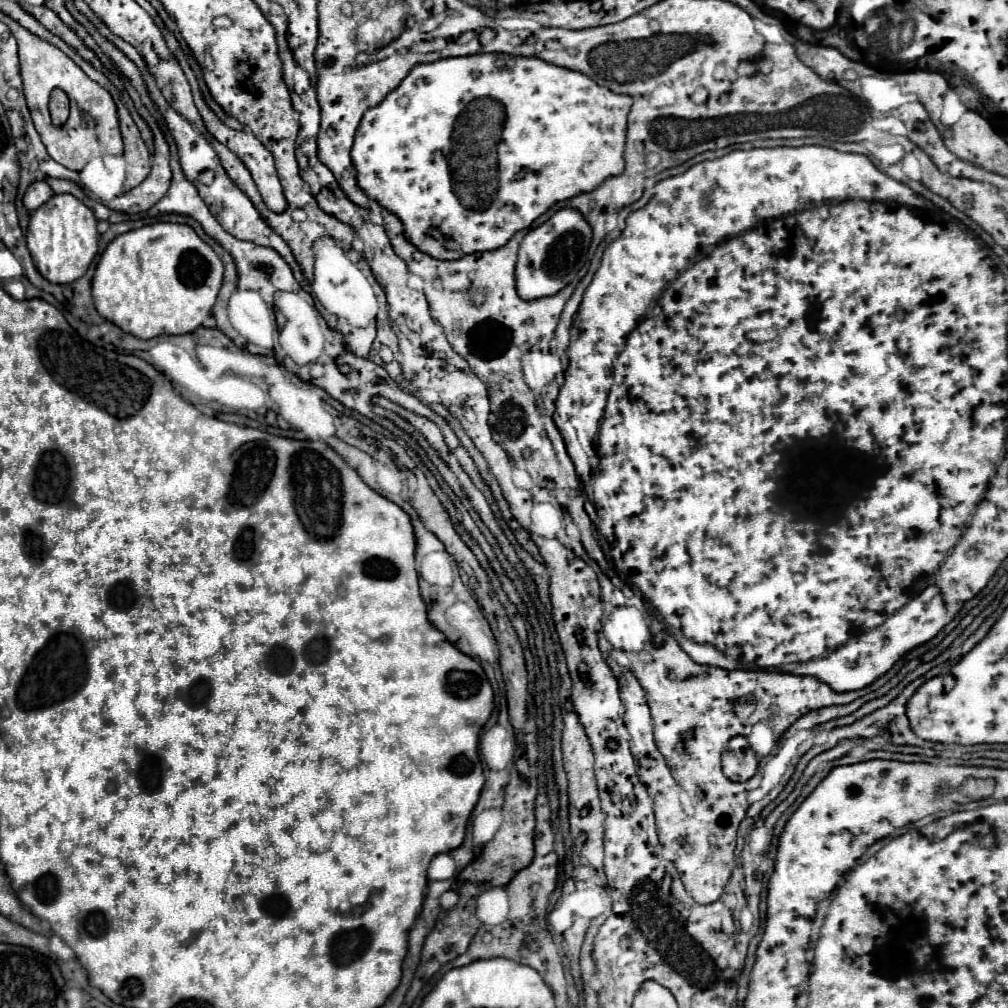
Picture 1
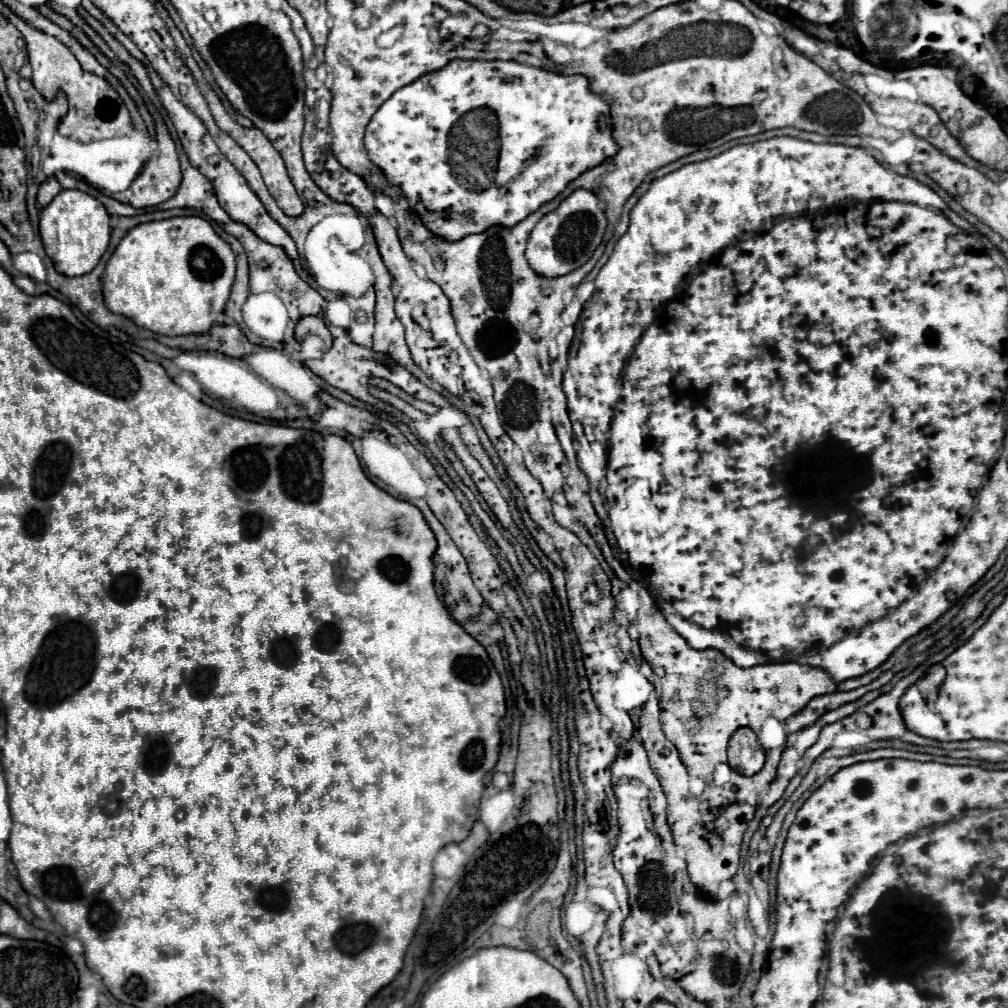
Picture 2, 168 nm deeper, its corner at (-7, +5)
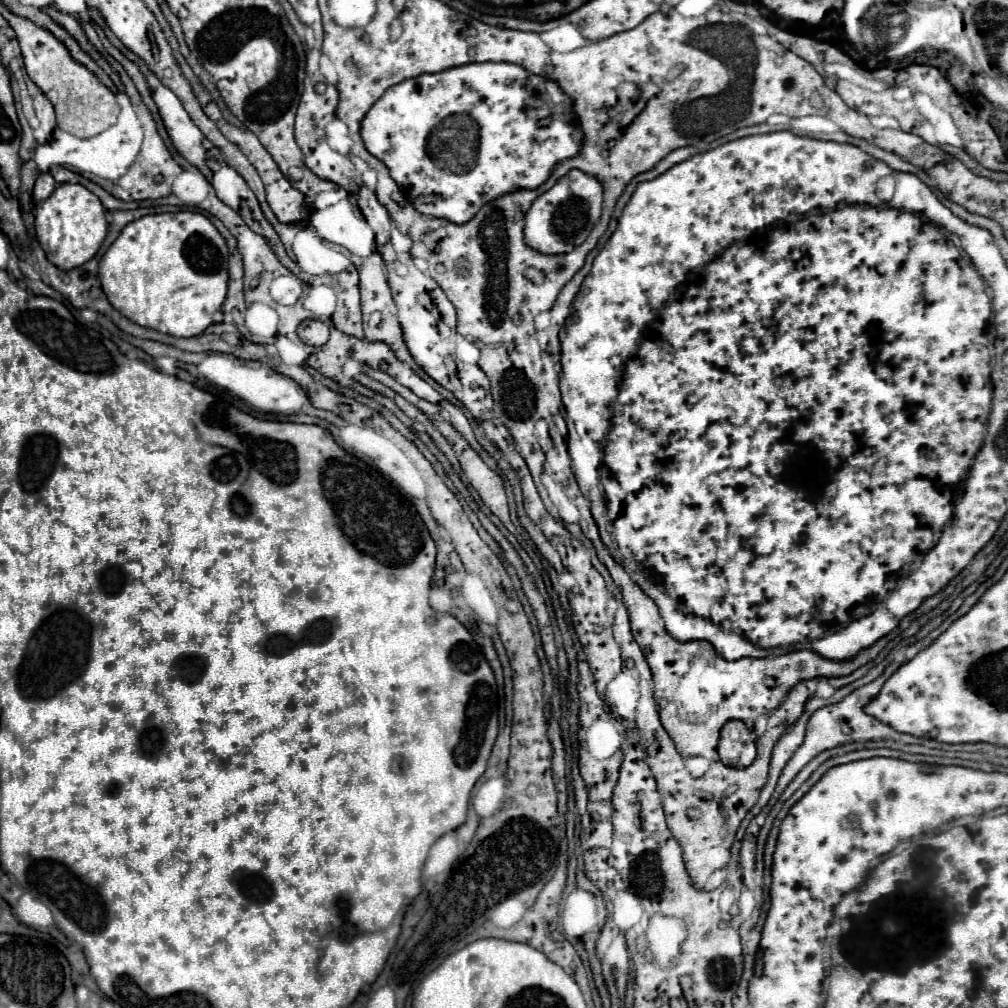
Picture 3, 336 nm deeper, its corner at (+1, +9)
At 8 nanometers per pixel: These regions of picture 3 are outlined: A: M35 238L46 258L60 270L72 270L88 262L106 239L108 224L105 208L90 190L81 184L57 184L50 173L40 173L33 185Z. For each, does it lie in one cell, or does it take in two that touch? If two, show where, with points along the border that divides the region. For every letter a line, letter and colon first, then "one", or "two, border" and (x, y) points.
A: two, border (57, 184), (49, 195), (36, 205)

